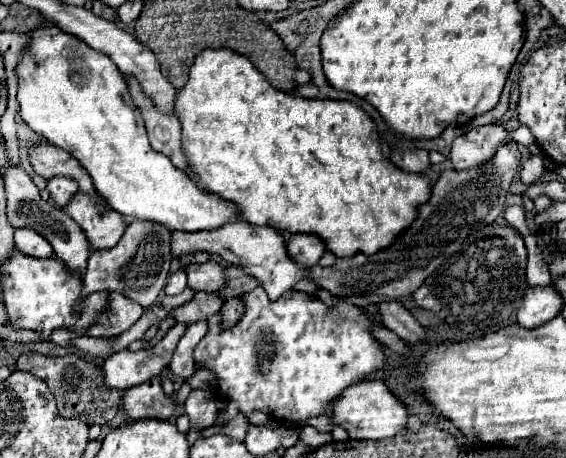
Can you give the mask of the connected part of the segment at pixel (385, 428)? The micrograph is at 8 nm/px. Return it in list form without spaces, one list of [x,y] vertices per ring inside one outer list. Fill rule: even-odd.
[[[368,379],[366,383],[354,385],[344,393],[344,397],[336,403],[336,417],[332,417],[336,425],[342,425],[352,439],[392,439],[396,433],[406,429],[408,423],[408,407],[388,389],[382,379]]]

